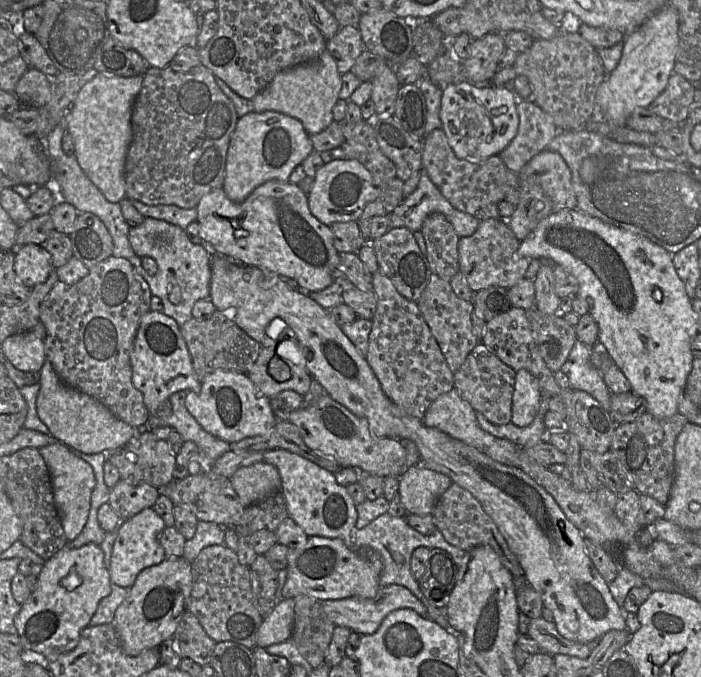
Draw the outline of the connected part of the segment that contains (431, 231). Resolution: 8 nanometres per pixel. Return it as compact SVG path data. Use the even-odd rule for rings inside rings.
M441 213L429 214L424 219L420 232L425 240L426 256L433 273L449 281L459 273L460 237Z

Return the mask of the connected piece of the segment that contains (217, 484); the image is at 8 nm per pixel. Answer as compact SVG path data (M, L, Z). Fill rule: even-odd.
M201 472L199 475L188 475L184 479L174 479L171 483L158 487L158 490L160 495L167 496L174 505L190 510L199 521L213 522L220 526L238 525L246 508L234 490L231 479L213 472Z

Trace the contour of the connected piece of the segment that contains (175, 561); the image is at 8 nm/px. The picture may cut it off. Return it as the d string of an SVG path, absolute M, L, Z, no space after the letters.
M166 557L160 564L142 570L114 616L113 625L123 651L129 656L137 656L172 638L183 614L188 612L191 589L191 563L184 557Z

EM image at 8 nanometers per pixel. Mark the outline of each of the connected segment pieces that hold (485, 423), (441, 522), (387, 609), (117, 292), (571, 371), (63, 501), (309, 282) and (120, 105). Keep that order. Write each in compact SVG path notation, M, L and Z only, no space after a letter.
M543 395L538 412L534 420L525 427L518 427L513 423L497 425L487 420L481 413L476 412L476 418L479 426L489 434L507 439L520 447L532 447L543 441L548 441L544 416L549 411L550 397Z
M453 482L438 498L431 516L436 528L442 533L448 543L466 552L477 546L488 545L496 552L512 576L525 576L517 557L510 550L497 525L485 512L480 502L468 490Z
M399 584L383 586L374 598L350 597L337 600L321 601L321 606L327 617L336 625L349 628L360 635L376 632L384 618L391 612L406 608L427 616L426 606L406 587Z
M110 256L90 268L89 274L74 285L58 281L44 300L40 321L46 328L46 360L67 385L104 404L118 419L136 430L144 429L150 414L142 393L132 383L130 354L141 317L150 310L152 293L148 283L124 258Z
M577 340L561 372L568 376L571 389L587 392L611 415L611 393L602 373L591 363L591 352L592 347Z
M61 442L44 446L39 451L50 471L54 503L65 536L70 542L82 532L89 517L91 494L96 485L93 468Z
M267 181L241 203L231 201L223 188L217 188L201 198L196 210L199 236L211 245L212 253L292 278L309 292L332 284L339 264L332 230L311 213L308 196L298 185Z
M98 72L85 83L63 124L73 138L74 155L89 178L111 203L126 196L125 161L132 140L131 113L143 82L143 76L122 77L109 72Z

